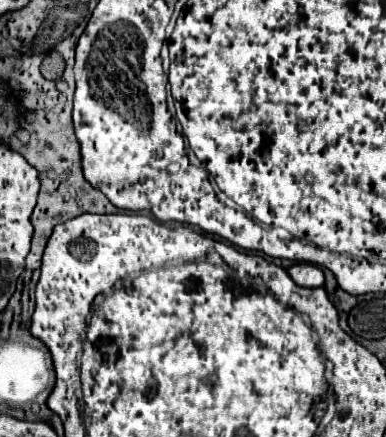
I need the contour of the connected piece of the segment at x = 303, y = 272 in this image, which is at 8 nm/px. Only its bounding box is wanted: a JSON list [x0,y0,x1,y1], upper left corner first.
[288,263,324,287]

